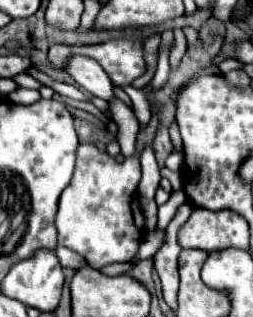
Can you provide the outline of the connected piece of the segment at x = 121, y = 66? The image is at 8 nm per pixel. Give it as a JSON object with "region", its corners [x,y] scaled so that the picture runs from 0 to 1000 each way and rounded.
{"region":[[[439,123],[391,142],[202,142],[194,192],[249,218],[241,199],[273,174],[368,174],[391,205],[415,211],[415,230],[462,274],[518,268],[542,243],[581,224],[565,129],[526,123]]]}

